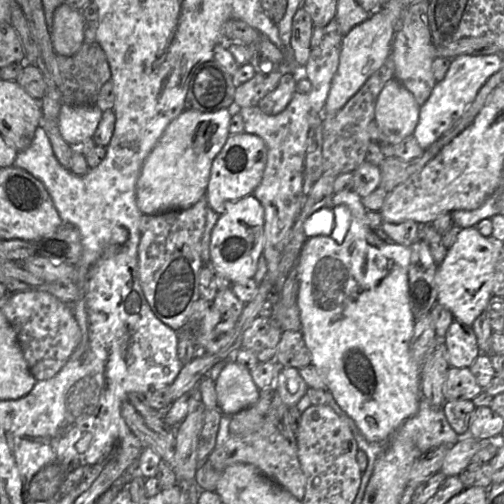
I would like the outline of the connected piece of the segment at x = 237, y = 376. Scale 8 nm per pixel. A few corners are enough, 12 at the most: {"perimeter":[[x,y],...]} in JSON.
{"perimeter":[[226,362],[215,380],[220,410],[228,416],[260,397],[250,371]]}

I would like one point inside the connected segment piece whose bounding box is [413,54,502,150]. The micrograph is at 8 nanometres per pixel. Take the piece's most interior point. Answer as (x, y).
(450, 98)

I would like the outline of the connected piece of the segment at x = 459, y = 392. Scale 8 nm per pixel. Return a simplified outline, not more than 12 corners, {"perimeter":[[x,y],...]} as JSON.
{"perimeter":[[450,367],[446,401],[472,400],[483,392],[469,368]]}

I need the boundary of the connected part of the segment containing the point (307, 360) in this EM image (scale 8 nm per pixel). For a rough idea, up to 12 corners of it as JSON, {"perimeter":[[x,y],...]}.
{"perimeter":[[282,331],[275,361],[284,368],[311,364],[301,331]]}

